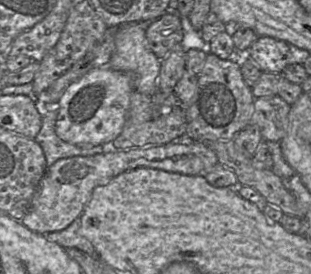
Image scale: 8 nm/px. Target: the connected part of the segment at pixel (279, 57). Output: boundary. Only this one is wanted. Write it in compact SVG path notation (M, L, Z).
M269 36L258 37L245 53L262 72L282 74L288 65L289 44Z

